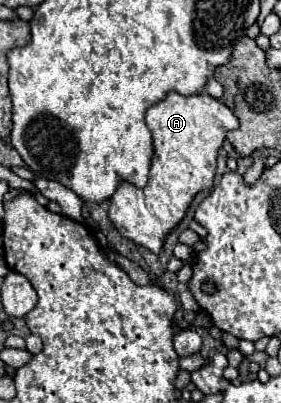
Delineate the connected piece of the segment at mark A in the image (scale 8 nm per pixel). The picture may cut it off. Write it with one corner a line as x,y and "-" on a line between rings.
170,92
164,100
150,106
146,112
146,124
154,138
154,158
144,188
136,188
130,182
120,182
110,198
110,220
116,230
152,252
162,250
166,234
184,218
192,198
214,185
216,156
228,130
238,128
238,118
220,100
210,94
182,96

